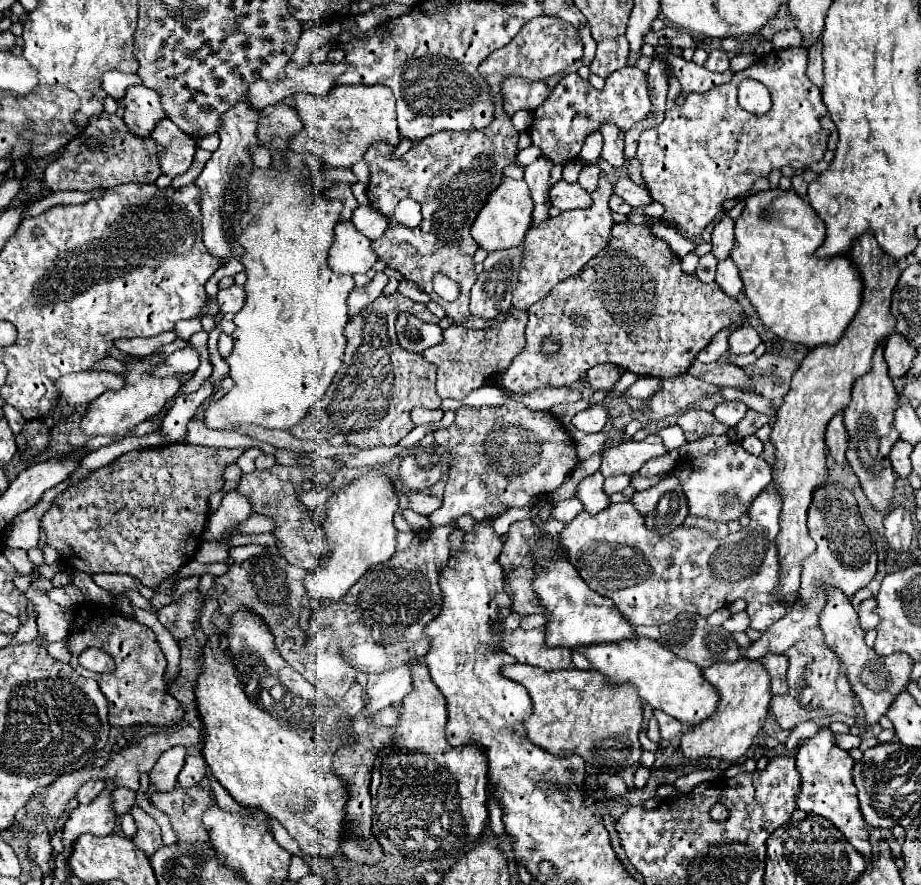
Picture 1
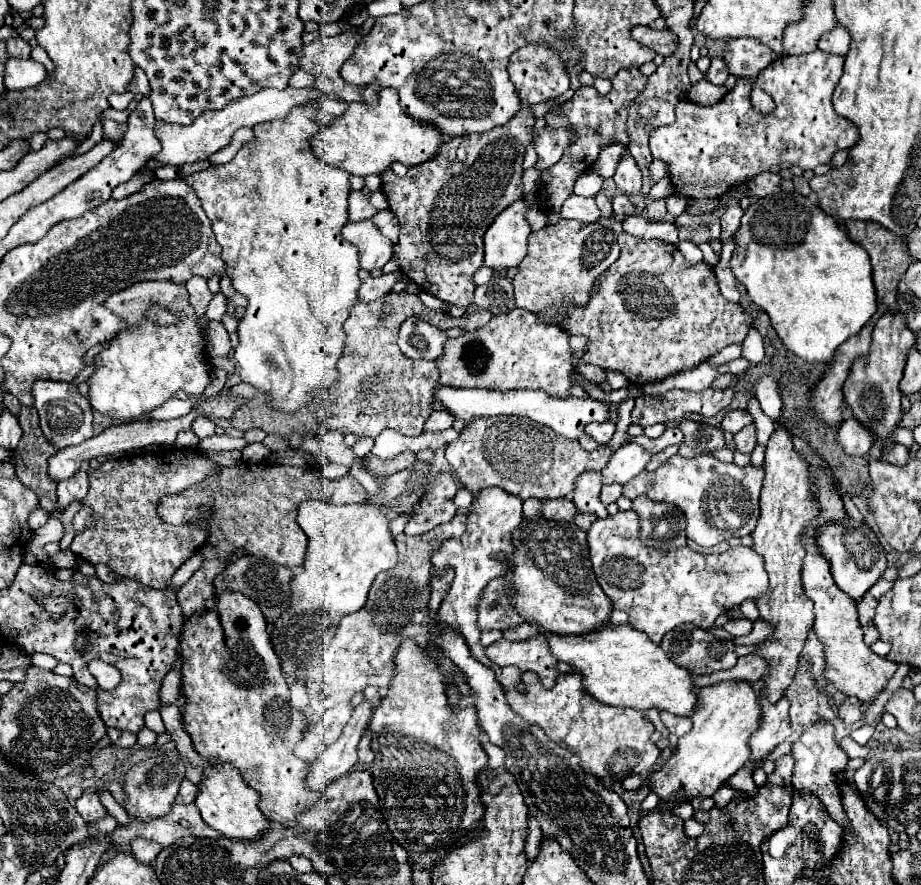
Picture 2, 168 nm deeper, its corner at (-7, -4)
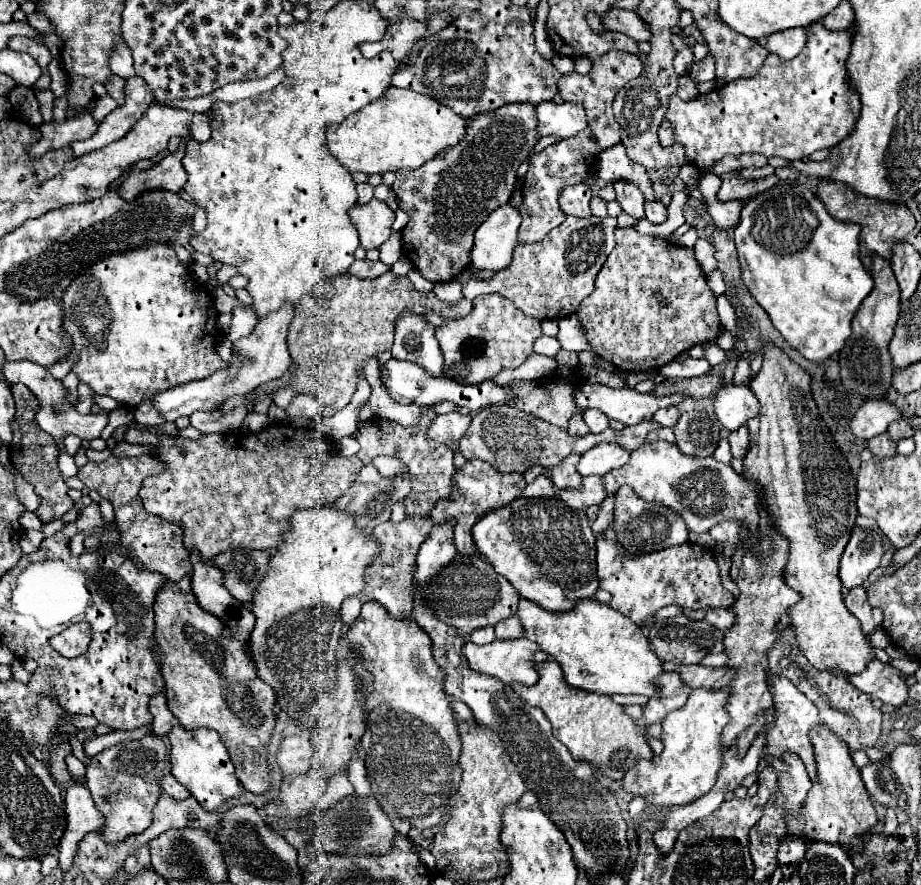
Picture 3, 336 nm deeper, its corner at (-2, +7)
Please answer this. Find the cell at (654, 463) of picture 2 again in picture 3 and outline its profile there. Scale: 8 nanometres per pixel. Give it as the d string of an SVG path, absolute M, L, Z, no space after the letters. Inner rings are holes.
M668 427L654 429L652 433L648 433L646 439L648 439L650 443L652 443L652 441L668 441L668 443L676 443L676 439L674 439L674 431L668 429Z

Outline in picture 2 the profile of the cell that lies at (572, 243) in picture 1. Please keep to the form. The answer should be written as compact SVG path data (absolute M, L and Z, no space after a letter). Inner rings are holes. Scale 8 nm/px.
M613 216L599 218L593 224L559 220L557 224L531 232L527 256L521 260L519 272L513 278L515 306L537 314L563 298L579 306L587 304L593 282L619 258L619 232L621 224Z

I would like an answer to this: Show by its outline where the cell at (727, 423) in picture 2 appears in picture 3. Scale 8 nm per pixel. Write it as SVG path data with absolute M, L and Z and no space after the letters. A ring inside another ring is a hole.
M724 385L714 395L714 413L728 431L746 425L758 411L760 405L748 385Z

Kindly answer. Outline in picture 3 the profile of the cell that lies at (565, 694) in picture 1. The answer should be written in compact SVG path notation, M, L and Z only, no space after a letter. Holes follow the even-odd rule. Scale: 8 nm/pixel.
M556 661L536 663L536 671L540 675L536 685L526 687L526 685L516 683L512 685L512 689L520 693L524 701L544 711L546 719L552 725L554 737L560 739L560 743L568 747L568 751L572 753L576 761L588 761L592 765L608 765L614 769L628 771L638 759L654 757L644 735L634 725L632 717L624 713L622 705L614 703L608 695L596 695L596 693L570 687L564 681L562 669Z

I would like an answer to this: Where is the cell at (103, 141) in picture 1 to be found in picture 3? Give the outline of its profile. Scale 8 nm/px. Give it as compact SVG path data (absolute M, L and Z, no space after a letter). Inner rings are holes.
M112 75L108 81L110 81L110 83L106 83L108 95L112 95L118 101L118 105L122 105L124 103L124 83L126 81L122 77L116 77L116 75Z

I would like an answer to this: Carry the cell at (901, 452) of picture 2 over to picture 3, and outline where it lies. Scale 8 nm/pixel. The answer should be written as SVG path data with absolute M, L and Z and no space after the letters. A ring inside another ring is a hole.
M882 433L882 435L874 437L874 439L868 439L868 441L866 441L866 447L868 447L868 449L872 451L872 455L876 455L876 457L892 457L892 455L896 455L896 443L890 441L888 433Z

